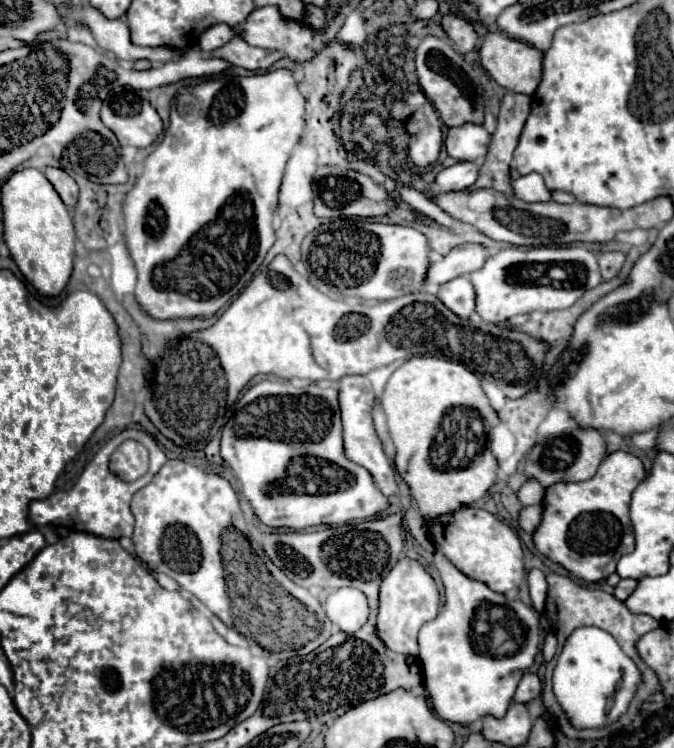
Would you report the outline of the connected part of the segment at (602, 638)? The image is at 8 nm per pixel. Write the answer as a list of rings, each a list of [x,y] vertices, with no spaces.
[[[578,627],[564,643],[564,649],[558,657],[554,677],[552,677],[552,689],[558,705],[566,713],[570,725],[576,729],[604,729],[612,723],[616,723],[630,707],[630,701],[636,695],[638,685],[642,683],[642,673],[638,671],[636,663],[620,649],[616,639],[598,629],[598,627]]]

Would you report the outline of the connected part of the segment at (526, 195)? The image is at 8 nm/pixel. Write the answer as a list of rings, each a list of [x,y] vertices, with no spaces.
[[[530,173],[512,181],[512,191],[522,201],[548,201],[550,191],[544,185],[544,179],[538,173]]]

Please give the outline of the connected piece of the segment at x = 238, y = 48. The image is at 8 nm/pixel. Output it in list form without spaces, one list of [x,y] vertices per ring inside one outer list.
[[[234,37],[232,41],[228,41],[224,47],[216,49],[212,53],[214,57],[220,57],[232,65],[244,67],[244,69],[268,69],[274,61],[278,61],[282,55],[280,53],[272,53],[266,55],[264,49],[260,47],[252,47],[248,45],[244,39]]]

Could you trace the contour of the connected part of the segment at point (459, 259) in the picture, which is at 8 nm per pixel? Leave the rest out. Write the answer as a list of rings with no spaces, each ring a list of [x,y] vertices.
[[[466,243],[454,247],[442,261],[430,263],[424,285],[442,285],[458,275],[470,275],[488,259],[488,251],[480,245]]]

